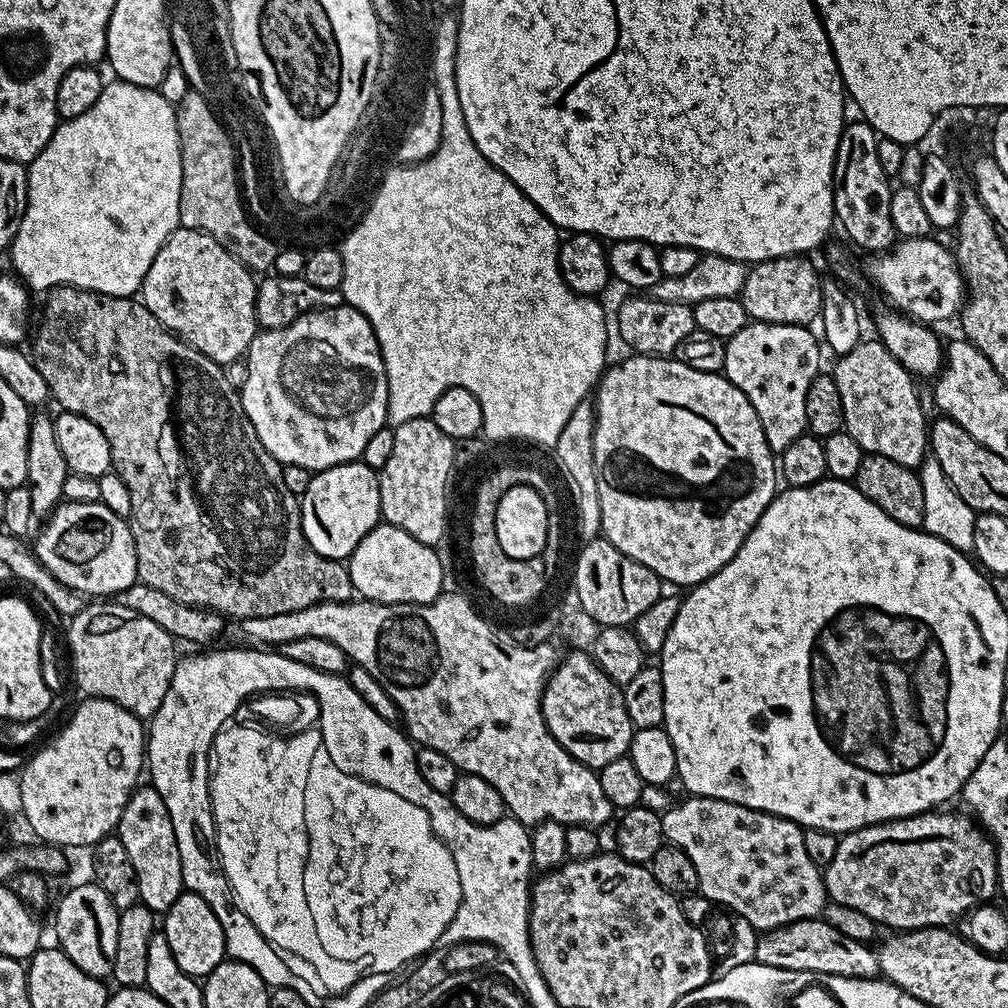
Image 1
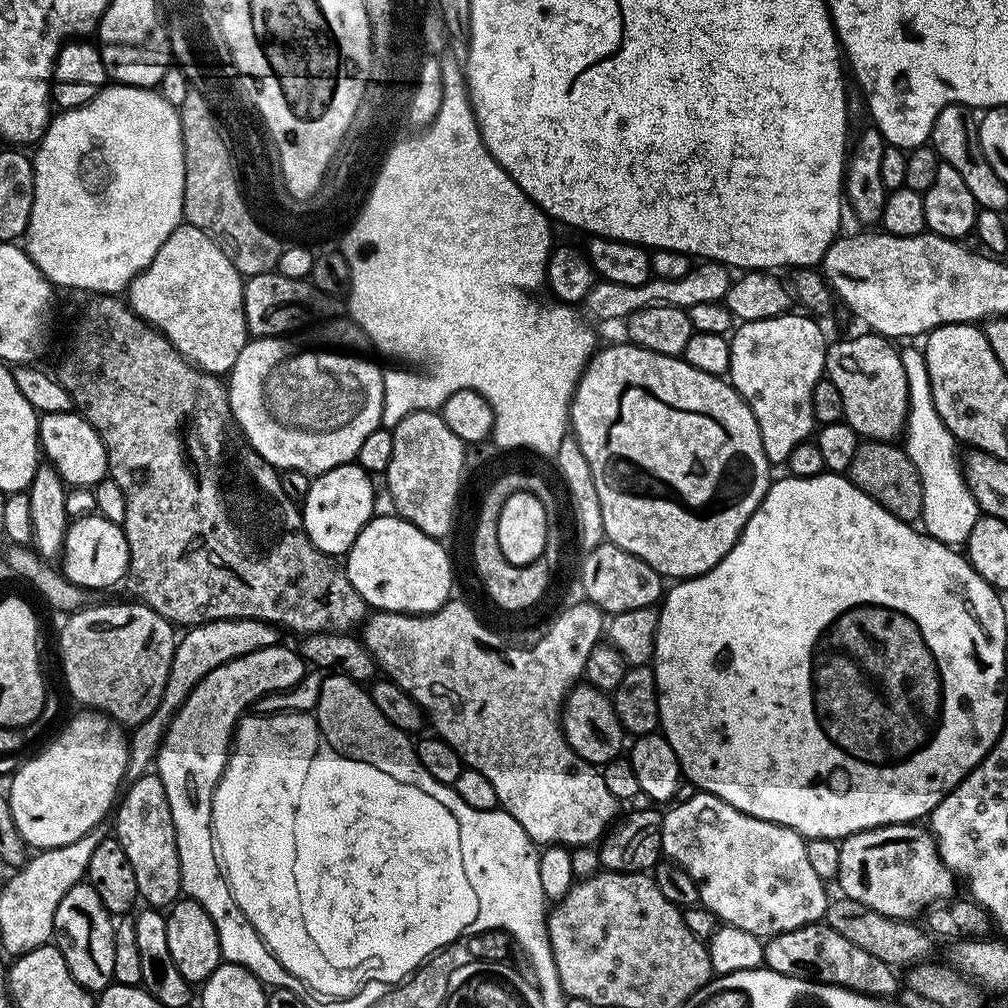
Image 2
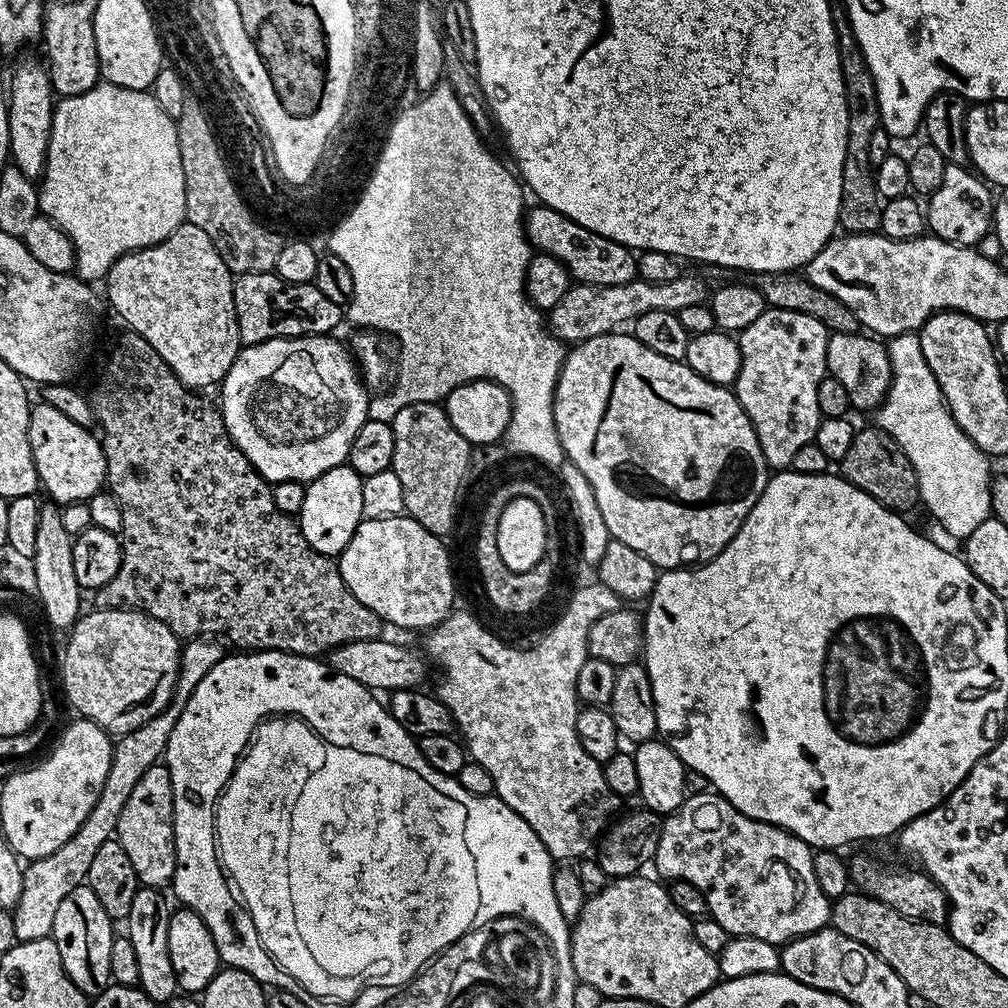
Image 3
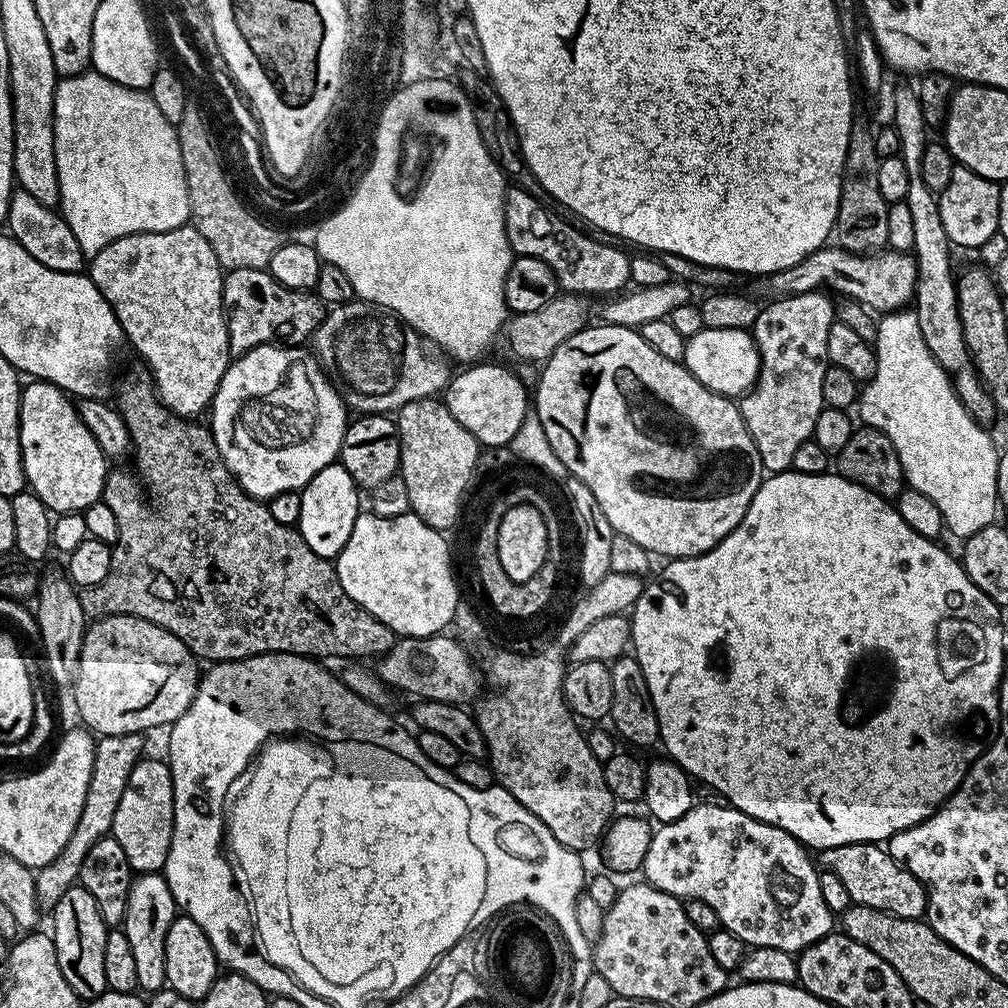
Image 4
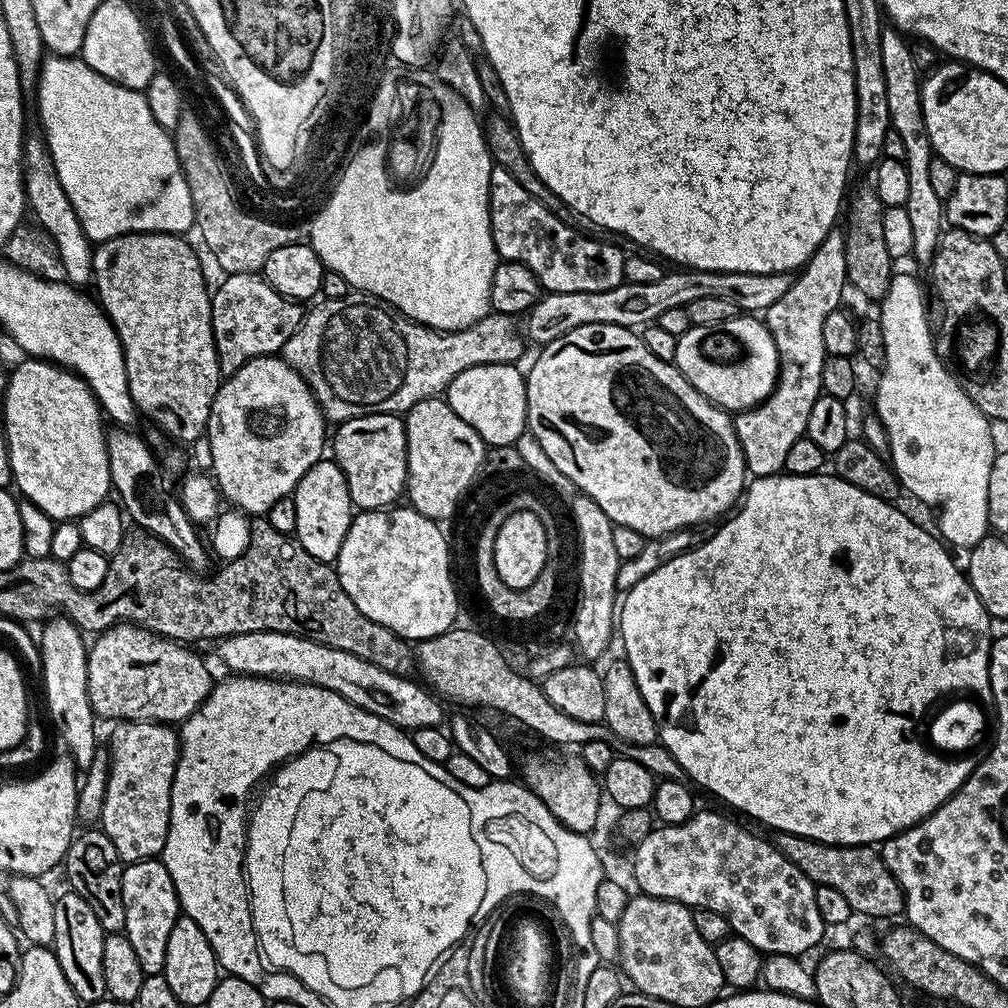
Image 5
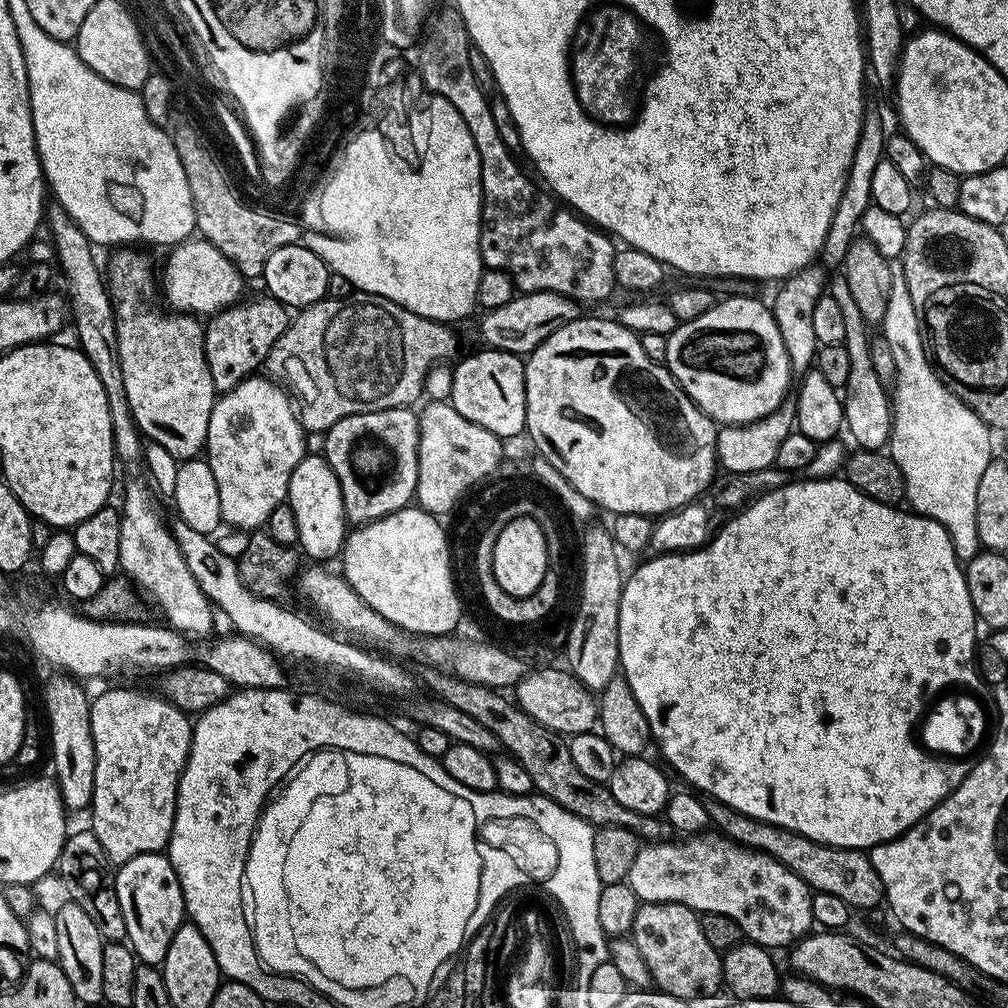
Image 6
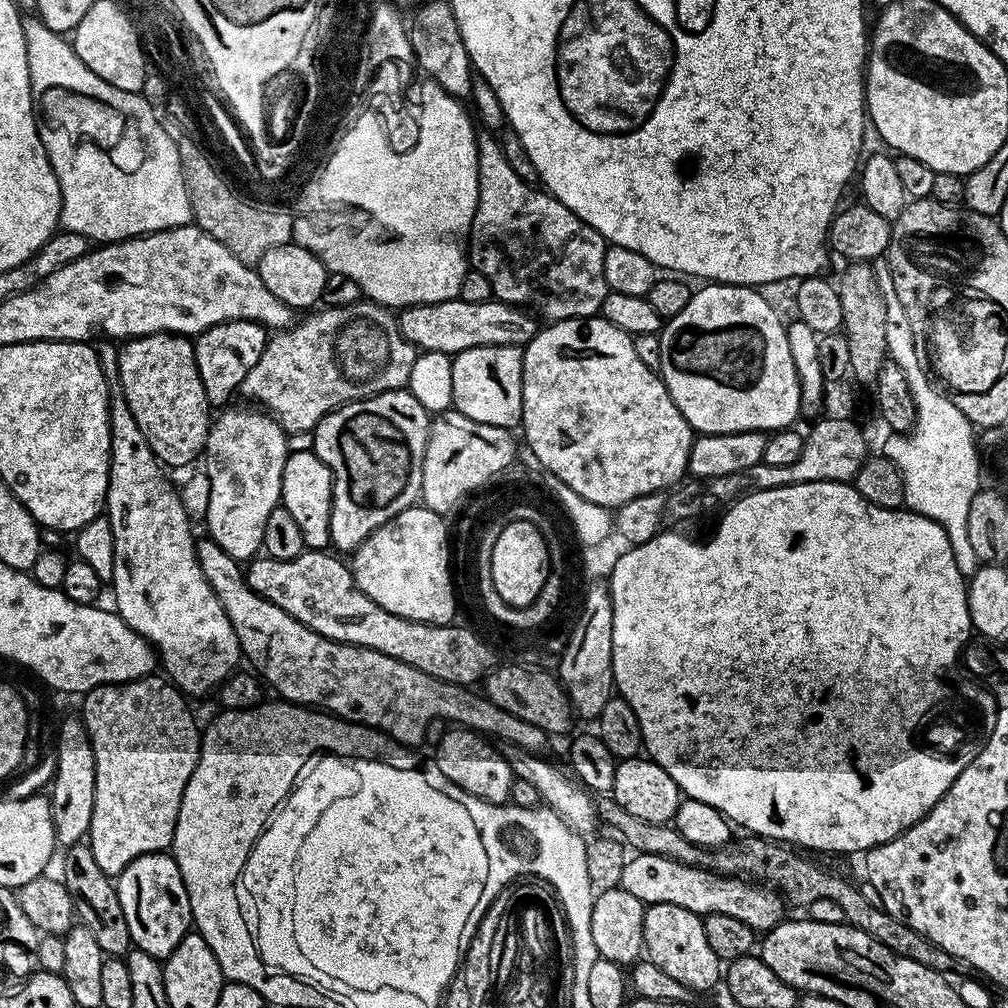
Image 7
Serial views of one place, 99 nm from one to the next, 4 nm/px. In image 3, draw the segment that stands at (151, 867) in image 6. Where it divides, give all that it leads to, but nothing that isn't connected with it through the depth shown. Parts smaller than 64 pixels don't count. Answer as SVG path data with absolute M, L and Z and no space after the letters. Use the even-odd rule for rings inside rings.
M141 886L134 894L126 921L126 935L130 938L130 946L134 946L134 954L138 954L138 987L160 1006L178 992L174 966L170 966L170 946L166 942L170 907L164 901L164 895L163 891Z

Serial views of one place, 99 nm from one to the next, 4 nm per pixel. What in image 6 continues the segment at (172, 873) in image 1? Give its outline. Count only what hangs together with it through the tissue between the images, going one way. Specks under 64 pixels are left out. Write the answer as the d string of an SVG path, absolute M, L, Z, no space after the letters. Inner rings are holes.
M108 688L91 701L90 730L94 738L94 790L92 791L92 824L90 830L102 842L102 850L113 865L125 864L138 854L164 852L172 836L176 817L176 791L180 775L188 765L188 751L192 748L193 721L189 713L163 696L139 692L136 688Z

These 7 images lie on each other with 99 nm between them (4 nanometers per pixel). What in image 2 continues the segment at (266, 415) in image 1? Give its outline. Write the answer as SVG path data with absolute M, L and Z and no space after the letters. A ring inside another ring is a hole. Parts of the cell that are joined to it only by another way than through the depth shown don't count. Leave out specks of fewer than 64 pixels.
M330 322L330 332L328 332L328 336L332 336L330 340L336 342L336 344L328 344L334 350L334 364L340 366L340 362L342 362L342 370L356 374L360 378L360 382L364 384L362 390L368 392L366 408L362 410L362 414L354 422L354 434L346 434L346 436L342 432L338 434L338 438L352 438L350 442L316 442L316 438L280 428L278 424L268 420L268 416L264 414L264 410L260 406L260 382L262 382L264 374L270 370L270 366L276 360L280 360L282 354L288 350L288 338L269 336L267 338L249 339L242 350L242 354L238 354L238 362L234 362L231 373L227 377L226 387L231 419L234 424L236 420L237 426L244 431L244 436L248 439L247 447L256 452L260 459L272 465L276 470L289 468L299 472L319 474L343 464L351 464L355 461L358 450L362 450L362 442L366 442L367 436L374 434L374 430L381 427L380 419L384 405L384 373L381 365L377 361L375 364L367 356L366 350L369 351L370 345L364 333L351 322L340 323L344 322ZM342 344L344 344L344 350L346 350L346 344L354 346L352 348L354 350L352 360L342 360L342 356L338 356L340 352L344 354ZM338 348L340 348L340 352L338 352Z

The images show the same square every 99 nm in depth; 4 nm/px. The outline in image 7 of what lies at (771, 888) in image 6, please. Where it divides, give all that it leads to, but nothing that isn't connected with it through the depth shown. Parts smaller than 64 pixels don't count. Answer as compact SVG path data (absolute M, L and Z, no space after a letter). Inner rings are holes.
M651 857L648 864L628 862L622 870L619 887L624 888L634 898L645 904L673 904L695 912L703 918L710 913L730 914L730 918L738 918L738 922L746 922L752 931L763 934L778 926L785 919L785 901L779 892L749 882L739 876L720 876L717 872L707 872L694 866L682 866L682 862L674 862L670 858Z

